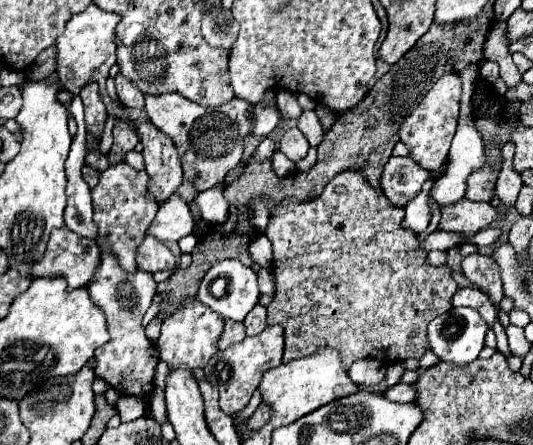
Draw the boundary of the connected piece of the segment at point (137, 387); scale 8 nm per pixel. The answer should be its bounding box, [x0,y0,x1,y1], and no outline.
[87,251,159,411]

